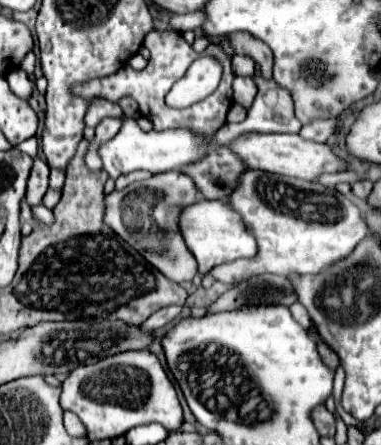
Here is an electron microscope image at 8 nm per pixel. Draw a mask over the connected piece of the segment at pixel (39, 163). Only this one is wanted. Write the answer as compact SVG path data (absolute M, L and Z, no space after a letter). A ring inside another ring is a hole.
M35 157L29 179L27 179L27 201L29 201L29 205L41 205L41 199L49 187L47 183L49 183L49 165L43 159Z

